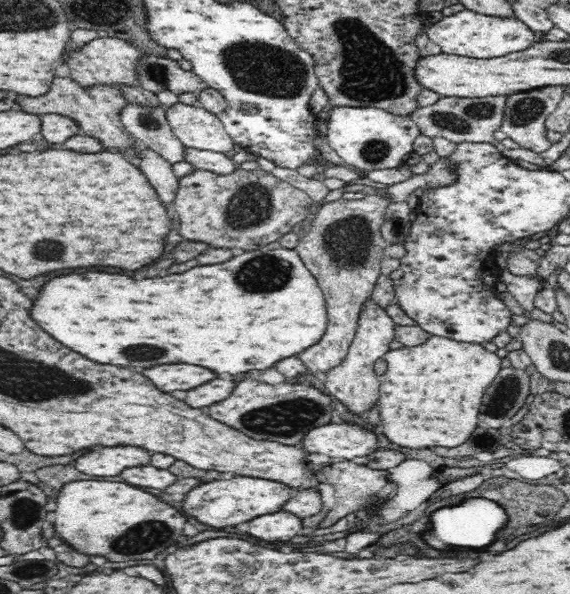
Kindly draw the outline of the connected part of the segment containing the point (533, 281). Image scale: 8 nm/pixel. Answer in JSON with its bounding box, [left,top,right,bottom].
[499,269,544,316]

